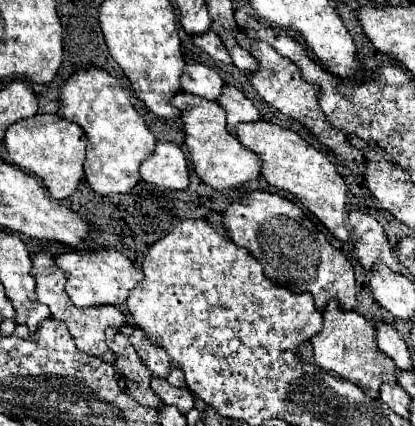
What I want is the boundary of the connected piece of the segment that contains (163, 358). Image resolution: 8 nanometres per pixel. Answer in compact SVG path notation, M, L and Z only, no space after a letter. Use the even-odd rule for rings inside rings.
M132 327L130 335L128 335L130 343L134 345L134 349L138 351L140 359L148 365L148 369L158 375L158 377L168 377L170 371L170 357L168 353L156 345L154 341L150 341L150 337L146 337L146 333L142 333L138 327Z

